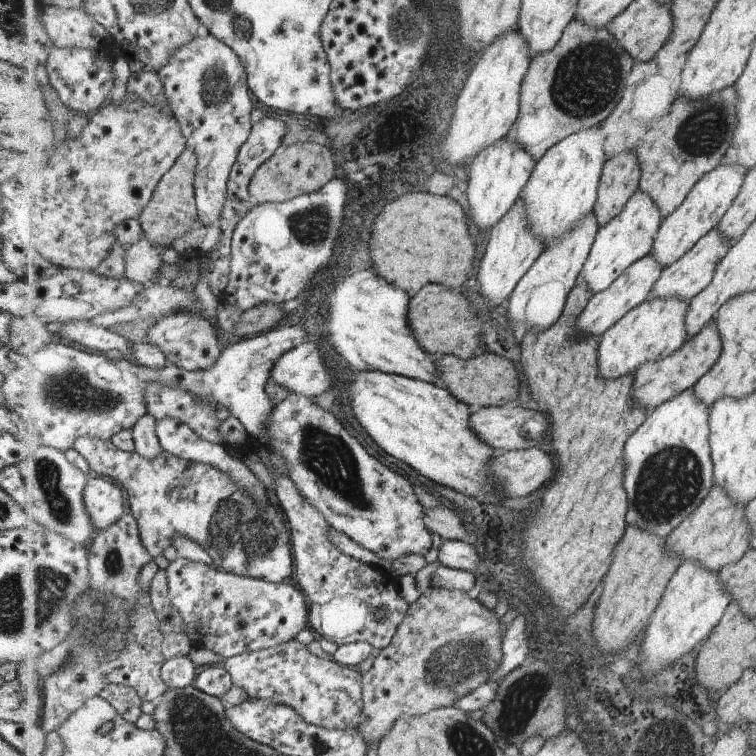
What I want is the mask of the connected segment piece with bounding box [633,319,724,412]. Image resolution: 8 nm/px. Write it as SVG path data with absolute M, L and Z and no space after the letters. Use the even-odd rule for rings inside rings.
M714 319L697 336L689 337L675 354L667 358L657 358L653 362L645 362L635 372L636 389L633 390L633 396L638 404L645 406L645 410L651 412L671 398L684 393L685 390L693 388L717 364L719 357L724 353L723 350L724 340Z

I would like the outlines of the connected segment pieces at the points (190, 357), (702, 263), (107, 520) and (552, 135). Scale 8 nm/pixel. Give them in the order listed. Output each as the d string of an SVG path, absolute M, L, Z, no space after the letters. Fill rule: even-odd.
M197 311L179 312L162 317L149 330L149 343L157 344L168 355L169 364L177 365L186 371L203 372L219 362L223 350L219 350L217 334L212 328L213 320L205 319Z
M719 225L705 235L687 254L684 254L677 262L664 269L661 280L653 288L652 296L649 298L669 298L669 296L679 296L693 300L700 292L713 282L716 277L717 267L720 262L729 254L733 248L734 241L725 238L723 231L719 230Z
M91 475L85 488L85 506L95 530L102 531L123 518L125 496L121 488L98 475Z
M573 20L551 52L533 59L521 88L520 117L507 137L525 146L537 161L541 160L571 134L601 124L617 110L633 62L633 56L621 48L621 42L617 42L608 27L589 26L587 22ZM569 108L575 108L574 112Z

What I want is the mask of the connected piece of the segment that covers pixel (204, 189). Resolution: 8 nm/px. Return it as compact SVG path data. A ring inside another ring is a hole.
M204 30L201 36L193 38L193 42L177 50L158 73L164 82L165 96L169 100L170 109L181 124L185 138L188 139L189 149L199 158L199 164L195 170L198 224L205 228L219 225L221 214L225 210L225 202L228 201L228 184L233 165L236 164L245 142L249 140L254 125L253 123L251 125L251 112L255 104L251 98L252 90L248 85L248 71L231 46L227 46L226 42Z

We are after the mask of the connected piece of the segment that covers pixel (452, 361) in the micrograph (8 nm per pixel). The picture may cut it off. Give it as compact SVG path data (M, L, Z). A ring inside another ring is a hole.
M482 352L470 359L445 355L437 357L437 370L441 372L441 384L469 406L478 409L498 407L514 403L519 394L519 378L512 361L496 353Z

